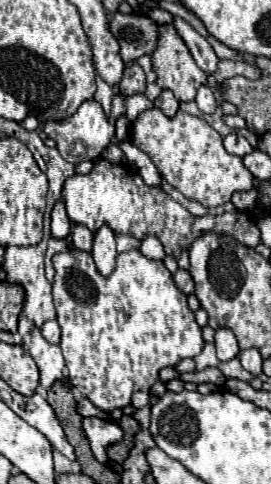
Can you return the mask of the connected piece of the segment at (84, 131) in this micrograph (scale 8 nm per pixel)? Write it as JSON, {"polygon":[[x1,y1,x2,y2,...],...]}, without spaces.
{"polygon":[[86,100,76,110,76,114,72,114,70,118,64,118,58,122,48,122,44,126,44,132,48,138,52,138,56,142,56,150,60,152,60,156,72,164,80,164,82,160,98,158,102,154,102,150,114,138,114,126,108,122,102,106,96,100]]}

